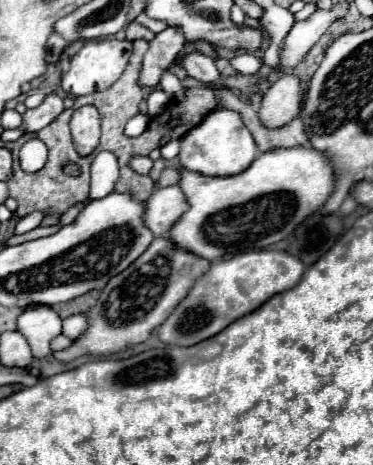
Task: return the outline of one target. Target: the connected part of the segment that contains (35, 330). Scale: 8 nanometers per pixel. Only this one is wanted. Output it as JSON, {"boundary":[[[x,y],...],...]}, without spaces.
{"boundary":[[[46,306],[26,308],[18,318],[18,330],[26,336],[32,356],[46,358],[52,354],[50,340],[62,332],[62,318]]]}

